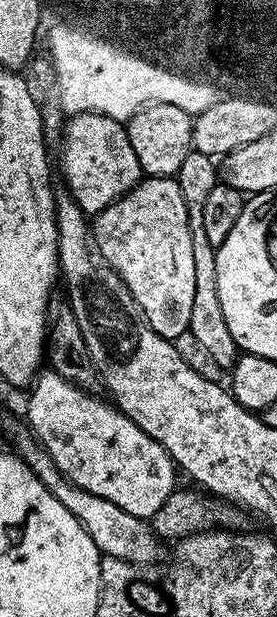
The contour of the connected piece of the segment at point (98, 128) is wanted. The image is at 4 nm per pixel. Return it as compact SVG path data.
M86 112L80 116L72 116L66 121L61 137L63 144L63 180L67 183L66 191L77 202L77 206L88 217L94 218L104 212L113 202L117 202L127 192L133 191L144 179L141 166L137 162L137 154L133 154L133 146L129 143L129 134L120 121Z

